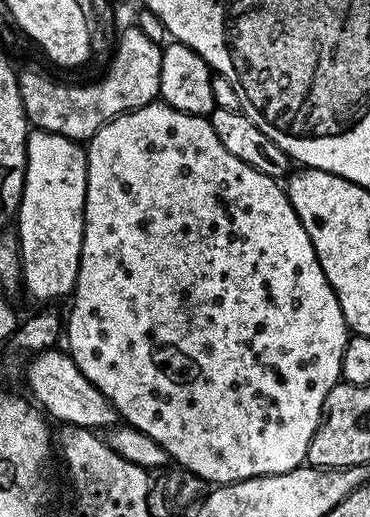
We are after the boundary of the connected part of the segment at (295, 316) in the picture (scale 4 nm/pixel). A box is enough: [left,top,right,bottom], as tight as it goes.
[66,103,350,486]

